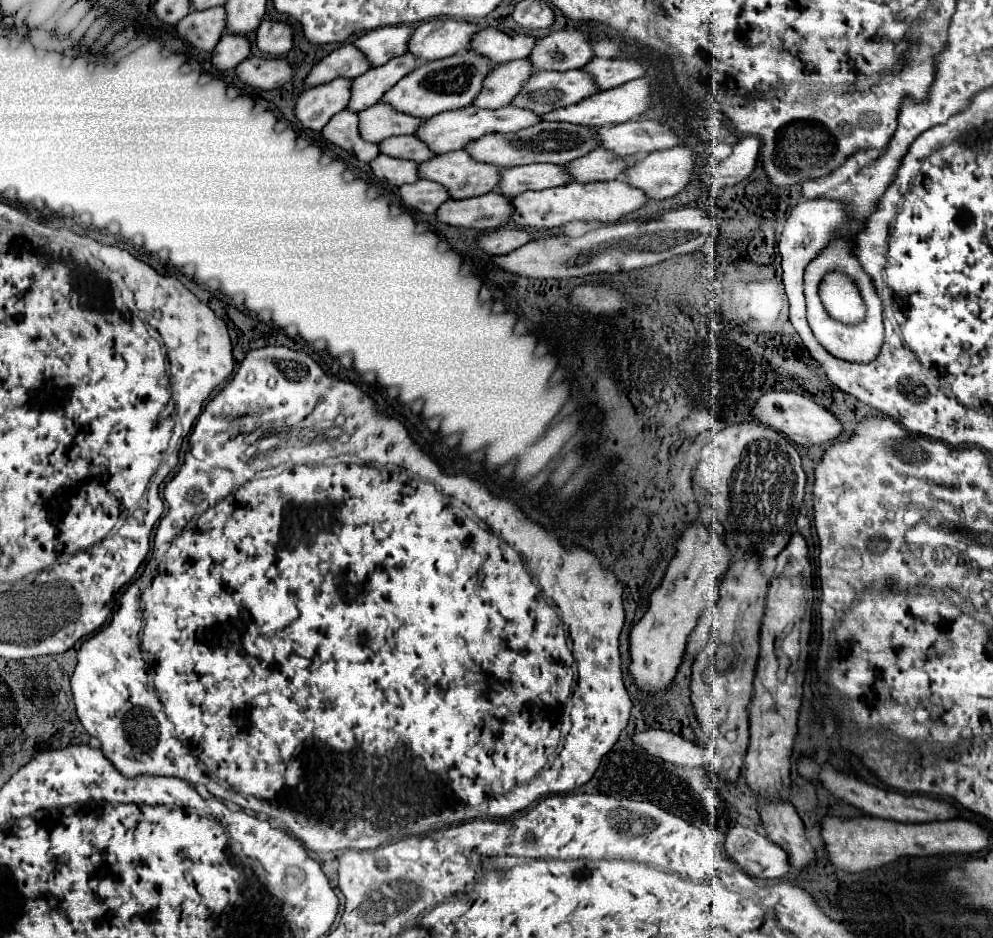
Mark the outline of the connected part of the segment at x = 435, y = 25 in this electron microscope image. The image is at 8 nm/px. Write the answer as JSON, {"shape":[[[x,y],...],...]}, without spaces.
{"shape":[[[432,19],[416,27],[408,49],[420,61],[444,59],[472,49],[472,35],[482,31],[478,23],[458,19]]]}

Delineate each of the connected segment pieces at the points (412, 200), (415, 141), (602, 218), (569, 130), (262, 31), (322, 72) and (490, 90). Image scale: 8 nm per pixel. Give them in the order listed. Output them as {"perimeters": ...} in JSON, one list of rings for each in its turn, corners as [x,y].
{"perimeters":[[[[420,179],[412,185],[402,185],[400,197],[408,209],[418,209],[428,215],[434,215],[442,203],[452,199],[452,195],[448,195],[448,191],[440,187],[440,183],[432,183],[426,179]]],[[[416,135],[384,139],[380,143],[380,151],[384,155],[400,157],[400,159],[410,159],[410,161],[416,161],[416,163],[424,163],[424,161],[436,157],[436,153],[422,139],[418,139]]],[[[604,181],[604,183],[568,183],[556,189],[544,189],[544,191],[526,191],[518,197],[512,199],[516,211],[514,211],[514,223],[518,223],[520,227],[534,227],[534,229],[554,229],[554,227],[562,227],[568,221],[600,221],[600,223],[614,223],[620,221],[624,215],[640,209],[642,205],[646,205],[650,199],[644,195],[644,191],[632,187],[626,181]]],[[[538,123],[534,127],[508,133],[508,135],[484,135],[476,143],[468,143],[468,153],[486,163],[494,163],[498,167],[514,167],[514,165],[528,165],[528,163],[556,163],[566,165],[578,157],[588,155],[592,149],[598,147],[596,127],[584,127],[574,123]]],[[[262,21],[256,31],[256,45],[272,57],[282,57],[294,45],[294,27],[286,21]]],[[[348,43],[338,47],[336,51],[332,51],[328,57],[324,57],[308,75],[306,85],[314,87],[314,85],[322,85],[322,83],[330,83],[332,79],[338,77],[360,77],[366,71],[358,71],[358,69],[370,69],[372,65],[368,63],[366,55],[356,49],[356,45]]],[[[516,59],[496,67],[486,77],[484,89],[474,99],[474,105],[480,109],[508,107],[512,99],[520,93],[520,87],[524,87],[526,79],[530,79],[530,75],[534,75],[534,69],[528,59]]]]}

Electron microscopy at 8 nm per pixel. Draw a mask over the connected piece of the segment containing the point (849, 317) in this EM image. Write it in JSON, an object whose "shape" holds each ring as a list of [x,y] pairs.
{"shape":[[[832,273],[824,279],[820,285],[820,297],[826,311],[842,323],[856,323],[864,317],[864,303],[858,289],[840,273]]]}

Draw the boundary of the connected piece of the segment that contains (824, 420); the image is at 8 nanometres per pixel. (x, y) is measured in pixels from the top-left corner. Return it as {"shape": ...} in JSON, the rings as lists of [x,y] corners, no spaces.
{"shape":[[[768,391],[766,395],[760,397],[760,401],[756,403],[752,413],[754,413],[754,419],[762,421],[764,425],[772,427],[780,435],[788,437],[790,441],[794,441],[802,447],[830,443],[836,437],[840,437],[844,431],[842,421],[836,415],[832,415],[828,409],[820,407],[812,399],[806,399],[806,397],[802,397],[798,393],[790,393],[790,391]]]}

